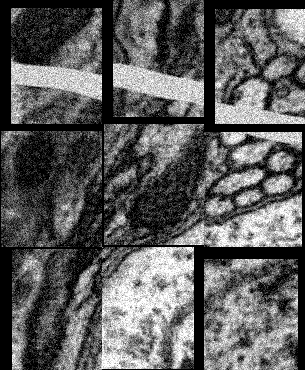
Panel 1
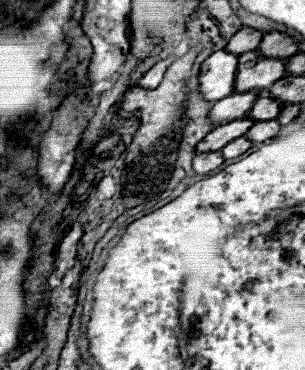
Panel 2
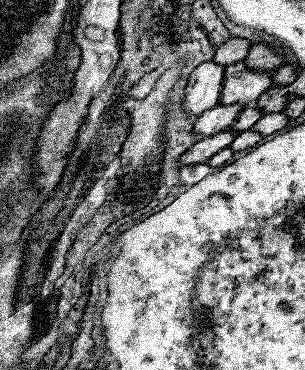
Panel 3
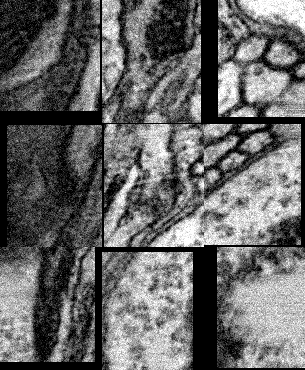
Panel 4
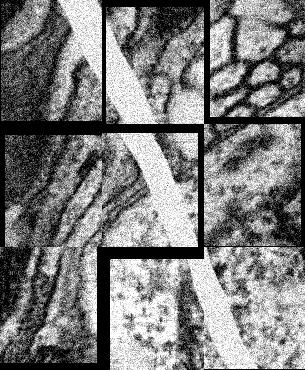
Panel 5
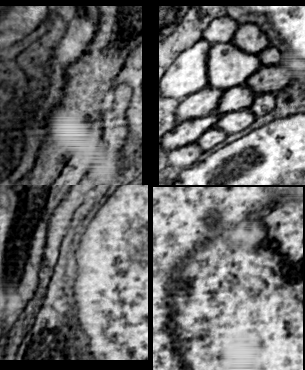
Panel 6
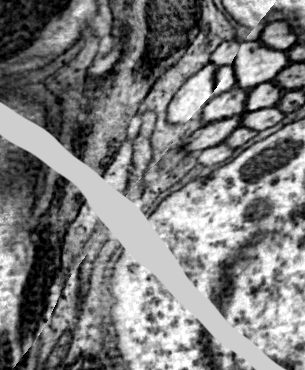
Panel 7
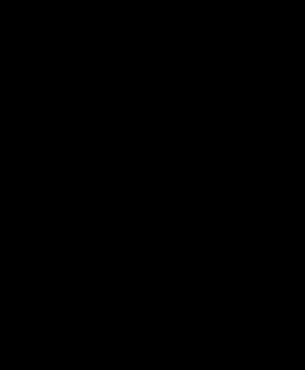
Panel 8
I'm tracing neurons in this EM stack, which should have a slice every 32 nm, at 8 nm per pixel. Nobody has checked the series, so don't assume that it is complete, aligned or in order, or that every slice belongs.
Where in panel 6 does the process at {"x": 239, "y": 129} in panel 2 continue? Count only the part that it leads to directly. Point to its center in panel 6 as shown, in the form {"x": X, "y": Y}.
{"x": 181, "y": 135}

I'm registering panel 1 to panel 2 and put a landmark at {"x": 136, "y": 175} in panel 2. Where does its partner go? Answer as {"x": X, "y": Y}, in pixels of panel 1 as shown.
{"x": 149, "y": 206}

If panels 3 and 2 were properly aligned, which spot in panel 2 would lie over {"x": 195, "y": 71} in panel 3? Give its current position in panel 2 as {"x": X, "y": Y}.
{"x": 206, "y": 62}

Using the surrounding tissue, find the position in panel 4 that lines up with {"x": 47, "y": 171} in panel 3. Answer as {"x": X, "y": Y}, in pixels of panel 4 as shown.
{"x": 70, "y": 188}

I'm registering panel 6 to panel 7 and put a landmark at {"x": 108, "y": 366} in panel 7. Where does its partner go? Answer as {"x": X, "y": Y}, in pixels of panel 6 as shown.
{"x": 73, "y": 339}

